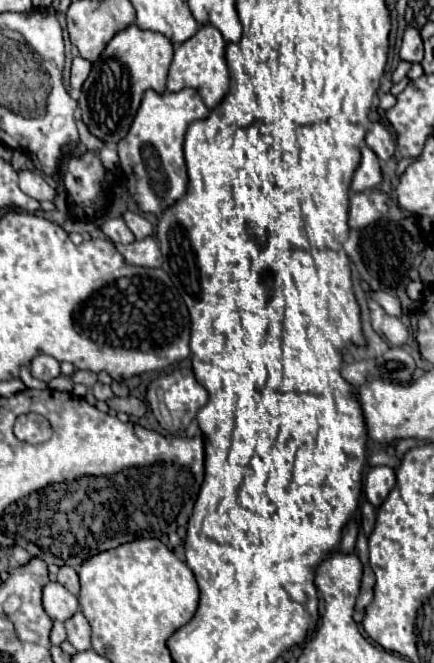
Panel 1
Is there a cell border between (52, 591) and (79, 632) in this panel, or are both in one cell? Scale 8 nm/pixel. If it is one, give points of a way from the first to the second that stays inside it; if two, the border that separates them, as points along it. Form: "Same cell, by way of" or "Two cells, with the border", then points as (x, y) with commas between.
Two cells, with the border (64, 623), (66, 620), (68, 620), (68, 618), (71, 618), (79, 609)

